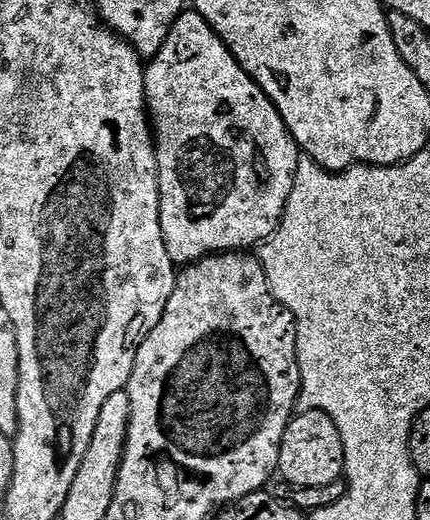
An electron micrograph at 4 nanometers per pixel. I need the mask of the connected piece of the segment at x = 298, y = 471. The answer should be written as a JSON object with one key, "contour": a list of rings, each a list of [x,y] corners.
{"contour":[[[318,410],[294,413],[293,419],[287,424],[287,432],[283,432],[277,468],[280,477],[285,477],[290,487],[320,488],[322,484],[342,481],[345,472],[345,449],[343,436],[339,436],[339,428],[335,428],[335,420],[331,420],[327,412]]]}

